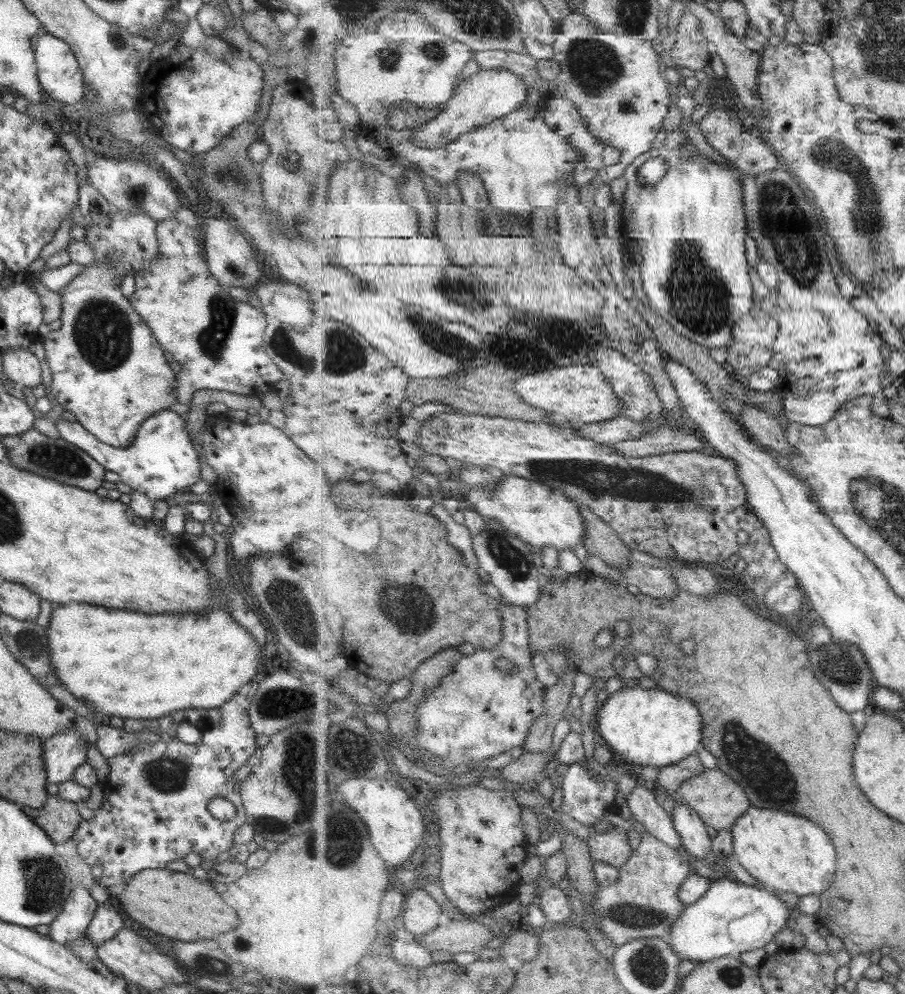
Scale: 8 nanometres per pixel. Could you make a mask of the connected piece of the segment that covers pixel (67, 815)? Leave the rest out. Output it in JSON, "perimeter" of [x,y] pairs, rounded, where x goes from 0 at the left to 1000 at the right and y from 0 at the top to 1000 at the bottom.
{"perimeter":[[[63,799],[53,803],[42,814],[22,811],[22,814],[34,824],[60,849],[74,847],[86,832],[91,824],[85,818],[85,811],[81,807],[69,805]]]}

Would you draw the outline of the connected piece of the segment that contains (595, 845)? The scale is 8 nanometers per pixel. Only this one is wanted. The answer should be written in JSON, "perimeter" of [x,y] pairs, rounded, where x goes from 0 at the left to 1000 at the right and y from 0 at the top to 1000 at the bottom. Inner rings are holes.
{"perimeter":[[[678,831],[678,834],[665,838],[653,836],[649,846],[655,867],[673,868],[684,875],[701,858],[693,846],[692,836],[686,832]]]}

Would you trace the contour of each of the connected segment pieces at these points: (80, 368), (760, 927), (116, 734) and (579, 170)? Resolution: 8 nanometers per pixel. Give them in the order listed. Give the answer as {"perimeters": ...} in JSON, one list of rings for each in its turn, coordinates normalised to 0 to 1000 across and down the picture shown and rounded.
{"perimeters":[[[[124,264],[96,268],[92,275],[62,295],[67,303],[65,331],[55,333],[45,341],[49,362],[56,373],[57,383],[52,392],[56,396],[54,400],[60,400],[60,407],[65,406],[70,413],[81,416],[83,425],[109,445],[127,451],[145,449],[150,433],[159,422],[193,405],[190,392],[194,376],[182,363],[167,332],[128,287],[128,280],[136,277],[137,274],[124,268]]],[[[765,877],[759,885],[752,890],[749,900],[755,909],[758,909],[757,915],[745,928],[740,941],[737,944],[743,955],[758,966],[769,968],[787,967],[800,962],[817,964],[817,960],[836,956],[856,946],[856,940],[870,932],[872,926],[872,913],[863,903],[859,902],[859,896],[836,890],[828,891],[817,888],[812,883],[797,883],[792,886],[786,886],[772,879]]],[[[123,729],[106,730],[105,751],[114,763],[119,764],[128,759],[139,758],[151,749],[166,749],[172,743],[170,736],[140,738],[134,732]]],[[[617,95],[607,99],[600,112],[600,118],[602,118],[602,123],[609,131],[623,137],[643,155],[643,160],[638,163],[635,168],[634,181],[639,188],[644,188],[652,185],[653,182],[661,181],[661,175],[667,167],[682,165],[687,160],[684,150],[667,146],[656,135],[653,135],[648,121],[640,114],[640,109],[630,100],[622,99]]]]}

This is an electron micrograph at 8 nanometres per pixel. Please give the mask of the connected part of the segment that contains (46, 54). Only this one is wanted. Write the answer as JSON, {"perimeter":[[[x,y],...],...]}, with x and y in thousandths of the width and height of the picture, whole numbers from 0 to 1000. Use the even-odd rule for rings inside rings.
{"perimeter":[[[44,32],[39,46],[38,58],[40,76],[50,95],[59,100],[59,103],[67,105],[70,110],[85,108],[96,93],[94,93],[94,86],[92,86],[92,75],[87,71],[87,65],[85,65],[85,60],[81,57],[76,46],[54,34]]]}

